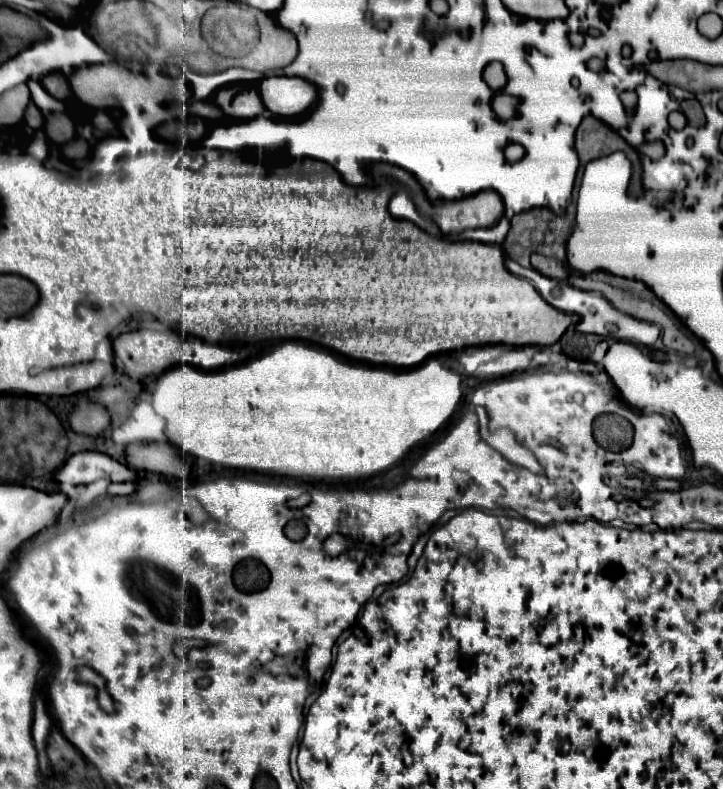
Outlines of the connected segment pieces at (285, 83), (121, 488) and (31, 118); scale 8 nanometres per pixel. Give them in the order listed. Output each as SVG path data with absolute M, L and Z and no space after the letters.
M268 77L260 83L260 97L268 111L282 117L304 113L316 99L316 87L304 79Z
M126 481L126 483L110 483L108 485L110 495L132 495L136 491L136 481Z
M34 103L28 105L26 115L24 115L24 121L26 121L26 125L28 125L32 131L40 131L40 129L42 129L42 125L44 125L44 117L42 117L40 109L38 109Z

